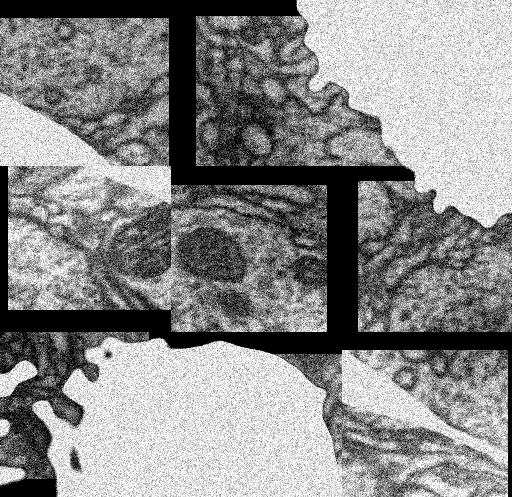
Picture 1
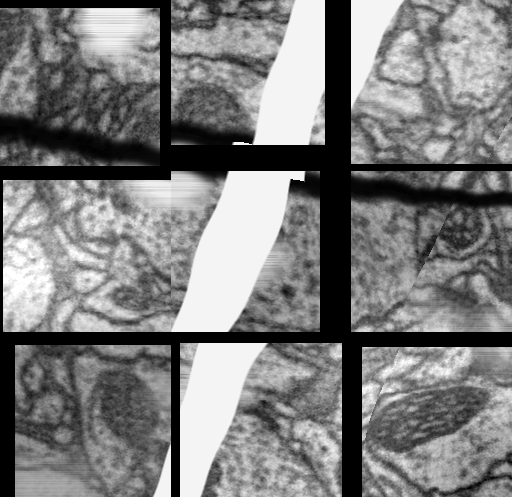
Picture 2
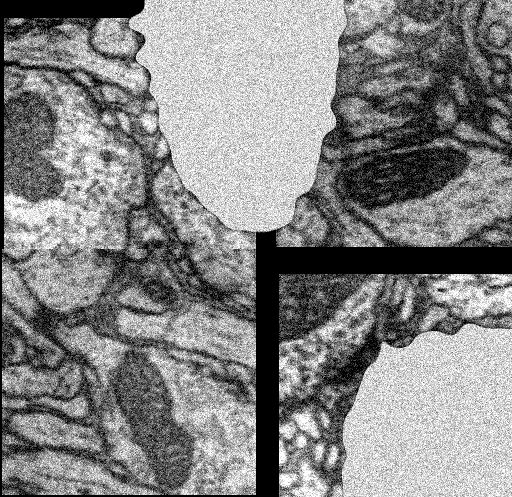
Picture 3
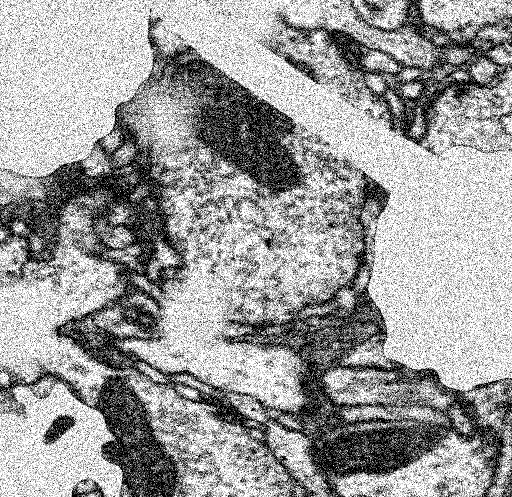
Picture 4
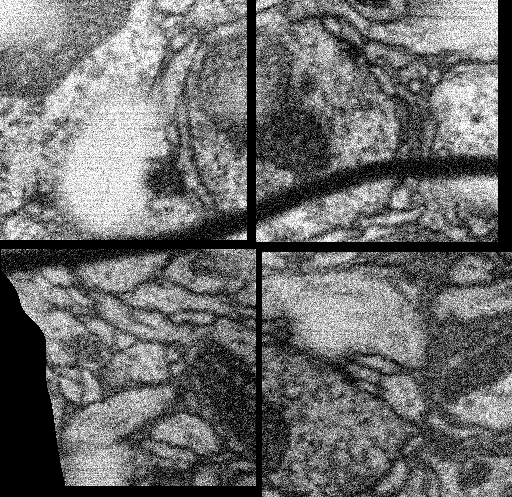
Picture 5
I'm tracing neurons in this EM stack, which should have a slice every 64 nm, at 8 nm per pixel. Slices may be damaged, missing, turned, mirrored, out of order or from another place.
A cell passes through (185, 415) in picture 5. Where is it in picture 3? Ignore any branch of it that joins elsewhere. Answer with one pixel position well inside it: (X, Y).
(41, 429)

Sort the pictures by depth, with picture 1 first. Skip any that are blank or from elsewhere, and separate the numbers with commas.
1, 2, 3, 4, 5

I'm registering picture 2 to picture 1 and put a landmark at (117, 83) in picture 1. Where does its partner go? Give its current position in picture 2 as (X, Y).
(368, 297)

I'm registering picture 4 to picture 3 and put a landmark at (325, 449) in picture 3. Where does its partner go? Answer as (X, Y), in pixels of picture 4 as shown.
(26, 205)

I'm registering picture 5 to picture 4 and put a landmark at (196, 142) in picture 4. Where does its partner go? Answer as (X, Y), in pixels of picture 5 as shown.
(235, 144)

